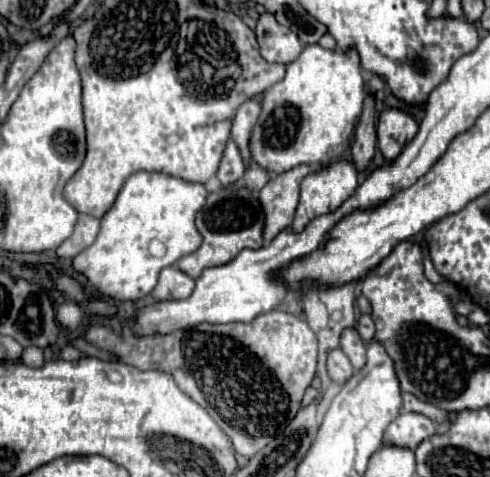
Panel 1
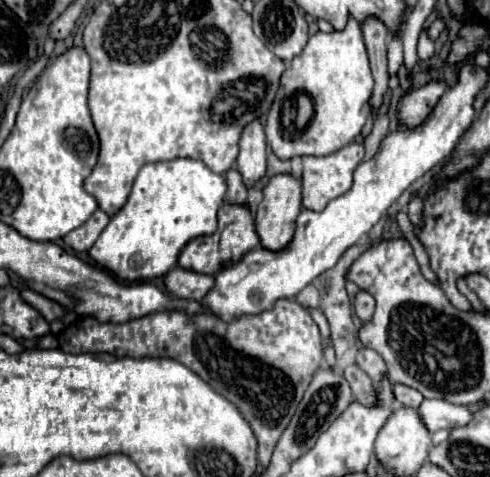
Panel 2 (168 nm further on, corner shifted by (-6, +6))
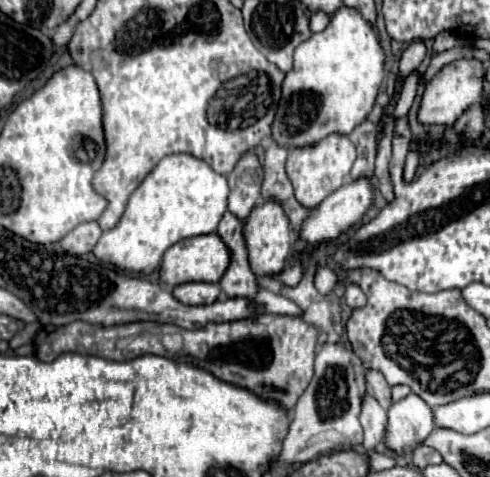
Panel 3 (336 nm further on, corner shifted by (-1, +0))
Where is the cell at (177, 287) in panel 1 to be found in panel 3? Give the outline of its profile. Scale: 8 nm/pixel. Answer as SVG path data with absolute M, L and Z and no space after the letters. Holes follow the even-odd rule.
M190 282L190 284L180 284L172 290L174 298L178 298L182 304L210 304L218 298L220 288L218 284L206 284L206 282Z

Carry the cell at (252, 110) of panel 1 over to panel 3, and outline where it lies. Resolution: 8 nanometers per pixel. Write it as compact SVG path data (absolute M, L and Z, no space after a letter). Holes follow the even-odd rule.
M246 152L236 168L228 174L230 184L230 198L228 198L228 210L242 218L242 222L248 218L252 208L256 206L256 200L260 198L260 186L262 186L262 166L254 152Z

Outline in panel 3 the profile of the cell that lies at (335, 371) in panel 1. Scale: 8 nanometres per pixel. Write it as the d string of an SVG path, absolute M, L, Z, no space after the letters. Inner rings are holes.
M366 396L360 412L360 422L364 428L364 448L370 452L384 440L388 414L372 396Z

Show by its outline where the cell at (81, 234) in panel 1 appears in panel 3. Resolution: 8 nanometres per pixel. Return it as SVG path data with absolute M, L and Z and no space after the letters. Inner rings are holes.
M84 222L84 224L78 224L70 234L66 234L64 240L60 240L60 244L68 254L84 256L94 248L100 236L102 236L102 230L98 222Z

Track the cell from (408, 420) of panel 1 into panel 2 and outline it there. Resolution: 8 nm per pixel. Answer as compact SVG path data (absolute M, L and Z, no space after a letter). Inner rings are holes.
M425 400L417 408L417 412L431 434L441 428L451 430L457 426L465 426L471 420L471 412L467 410L467 406L455 406L445 400Z

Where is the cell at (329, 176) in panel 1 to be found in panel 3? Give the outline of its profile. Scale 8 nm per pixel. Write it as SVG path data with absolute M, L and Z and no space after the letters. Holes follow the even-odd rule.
M330 134L314 146L292 148L286 158L286 174L292 180L298 202L306 208L316 208L326 196L330 196L348 180L354 160L356 160L356 148L344 134Z

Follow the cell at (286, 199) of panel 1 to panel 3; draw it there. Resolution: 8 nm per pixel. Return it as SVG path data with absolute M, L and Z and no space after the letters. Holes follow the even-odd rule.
M268 200L264 206L256 206L250 212L244 224L244 238L246 238L246 250L250 254L250 270L254 270L258 278L278 274L278 270L282 270L286 258L292 252L292 228L288 216L284 214L282 206L272 200Z

